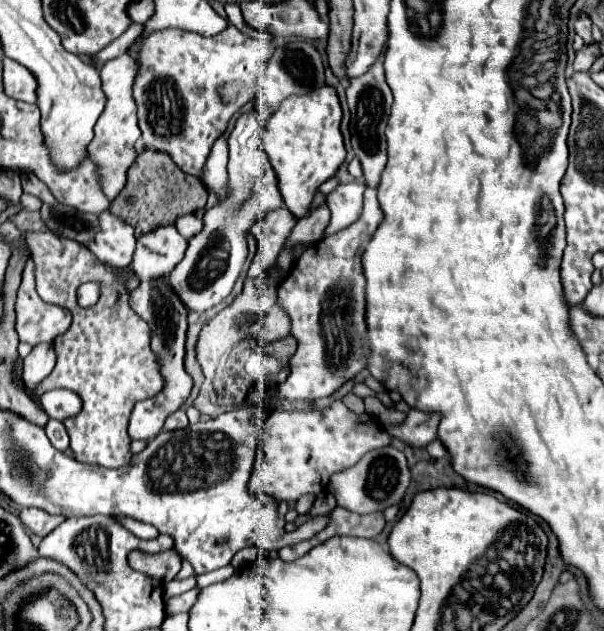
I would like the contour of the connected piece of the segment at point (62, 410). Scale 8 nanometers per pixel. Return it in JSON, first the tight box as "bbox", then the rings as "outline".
{"bbox":[41,390,81,420],"outline":[[[49,390],[41,396],[43,410],[49,414],[49,418],[65,420],[69,416],[79,414],[81,398],[71,390]]]}

